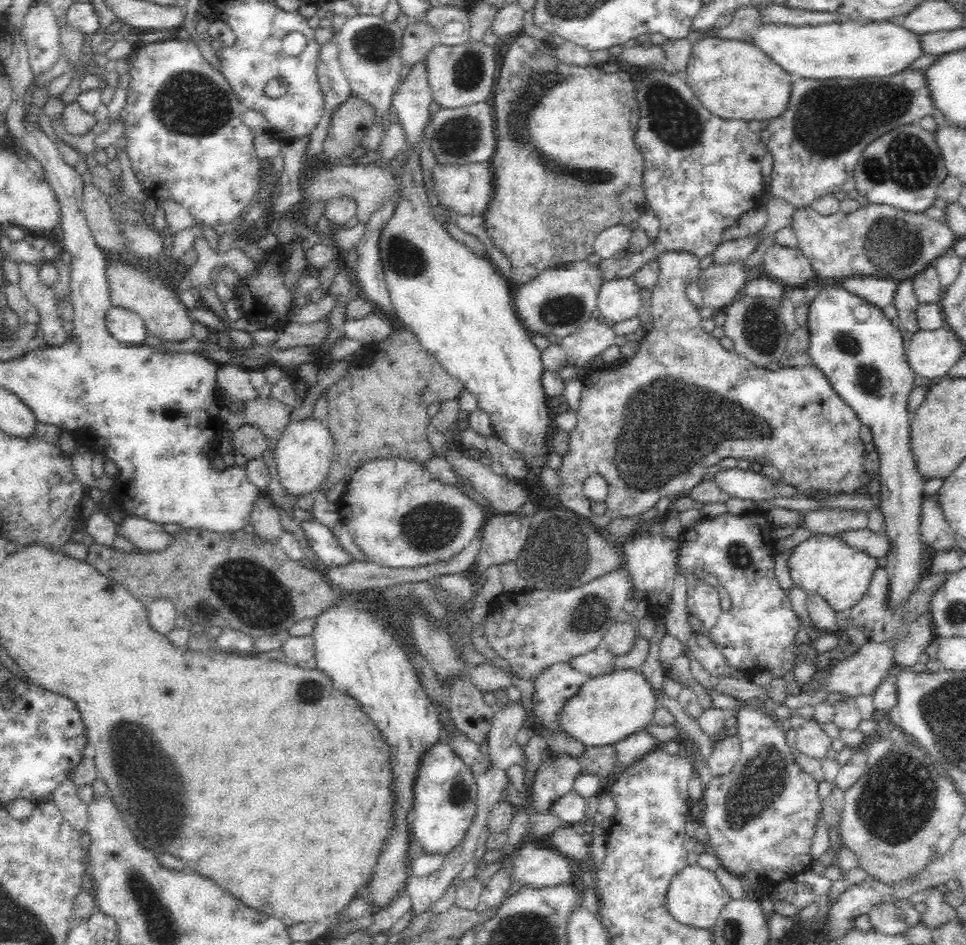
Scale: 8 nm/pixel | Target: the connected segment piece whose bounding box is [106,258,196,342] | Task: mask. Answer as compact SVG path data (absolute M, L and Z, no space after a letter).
M110 258L106 270L113 306L127 308L140 315L149 336L171 342L181 342L194 336L196 320L191 316L190 310L182 304L172 285L157 275L139 272L132 265Z

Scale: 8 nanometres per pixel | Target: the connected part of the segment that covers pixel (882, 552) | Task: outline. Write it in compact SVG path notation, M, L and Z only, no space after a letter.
M866 527L861 530L844 531L837 535L851 544L853 548L876 558L886 558L891 554L891 543L887 532L884 530L872 532Z

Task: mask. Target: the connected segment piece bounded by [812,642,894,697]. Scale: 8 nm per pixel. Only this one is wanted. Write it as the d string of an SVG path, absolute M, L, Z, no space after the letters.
M866 642L852 655L834 664L826 671L821 671L821 677L812 682L819 682L819 688L829 692L839 692L846 696L873 696L888 672L888 668L894 665L891 655L891 644L876 644Z

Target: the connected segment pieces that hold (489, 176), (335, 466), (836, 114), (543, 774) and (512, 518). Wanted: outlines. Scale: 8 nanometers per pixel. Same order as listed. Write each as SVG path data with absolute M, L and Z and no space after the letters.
M437 160L436 166L432 168L432 184L434 184L434 194L439 204L446 206L446 210L458 216L484 215L484 212L488 210L490 200L493 199L494 171L489 161L446 163Z
M396 328L392 334L389 334L385 339L371 342L370 344L364 346L364 350L360 354L356 355L356 360L350 364L350 368L346 370L346 374L336 380L334 384L328 385L324 393L324 398L328 401L327 414L329 418L329 429L334 437L334 458L332 459L329 474L327 480L321 486L323 492L328 491L333 488L334 485L338 483L343 483L351 477L353 472L359 468L365 460L375 459L378 457L406 457L407 459L414 459L419 463L426 463L428 460L432 460L434 457L438 456L435 452L434 447L430 445L428 441L428 426L430 426L430 416L428 416L428 406L434 404L434 402L441 402L443 400L448 400L454 397L460 396L464 392L463 384L454 376L448 374L446 369L438 362L437 358L434 358L419 341L414 331L408 328Z
M904 70L899 74L888 76L888 77L878 77L878 78L860 78L860 79L834 79L834 80L816 80L813 78L797 78L794 77L792 84L792 92L790 96L790 104L786 108L786 112L782 116L778 116L777 119L765 120L762 122L762 129L760 131L761 140L765 144L765 150L772 155L773 160L773 170L770 176L770 180L767 182L767 188L772 191L772 195L778 197L784 197L786 200L790 201L794 205L794 210L798 207L808 207L812 204L814 199L825 194L834 194L842 188L842 184L852 179L854 174L855 166L862 156L862 152L866 150L866 147L870 143L874 143L880 136L898 128L898 126L903 126L911 123L918 123L922 118L926 116L934 116L938 112L938 107L932 99L932 91L930 91L930 85L928 85L928 77L926 77L927 72L924 70Z
M568 754L551 755L538 766L528 790L528 797L532 798L536 808L551 811L551 804L558 797L572 792L575 778L580 775L578 760Z
M490 513L483 525L481 548L476 557L478 570L515 561L526 547L530 523L522 514Z

